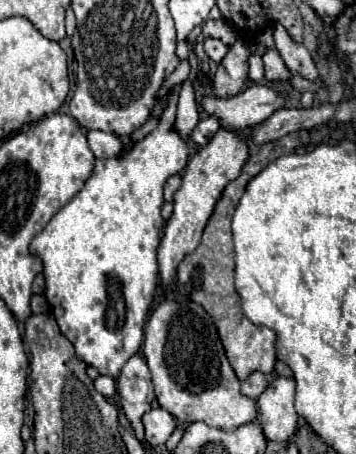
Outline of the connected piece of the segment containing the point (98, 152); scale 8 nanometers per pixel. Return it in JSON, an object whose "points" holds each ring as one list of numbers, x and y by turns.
{"points":[[89,130,87,132,87,146,95,154,95,158,111,158,117,156,123,148,121,140,113,134,101,132,101,130]]}

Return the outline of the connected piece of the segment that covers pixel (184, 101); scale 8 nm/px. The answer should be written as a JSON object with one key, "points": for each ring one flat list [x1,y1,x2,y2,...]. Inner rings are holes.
{"points":[[185,80,179,90,175,128,187,140,191,136,193,128,197,126,197,122,199,122,199,106,195,100,195,90,193,90,193,84,189,80]]}

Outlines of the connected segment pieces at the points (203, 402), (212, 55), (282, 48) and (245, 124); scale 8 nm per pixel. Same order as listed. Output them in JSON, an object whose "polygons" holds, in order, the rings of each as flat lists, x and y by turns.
{"polygons":[[[161,302,153,310,145,332,143,358,151,370,155,396,161,408,165,408,173,418,183,424,201,420,225,432,233,432,257,418,255,400,245,398,239,392,239,378,225,356,213,318,199,304]],[[206,38,203,46,207,56,216,63,220,63,229,51,228,45,221,42,221,40,214,38]],[[279,22,273,26,273,40,275,40,275,50,279,52,279,56,283,58,283,62,291,72,297,72,309,80,317,78,317,68,309,50,303,44,293,42,293,38]],[[253,84,247,90,228,98,201,98,203,108,221,120,221,126,233,130,243,130,265,122,273,112,285,106,285,92,275,90,273,86]]]}

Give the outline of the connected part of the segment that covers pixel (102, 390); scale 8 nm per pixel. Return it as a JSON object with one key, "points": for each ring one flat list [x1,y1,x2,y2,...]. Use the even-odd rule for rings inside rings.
{"points":[[99,376,95,380,95,388,99,394,103,394,105,398,113,398,115,396,115,380,111,376]]}

